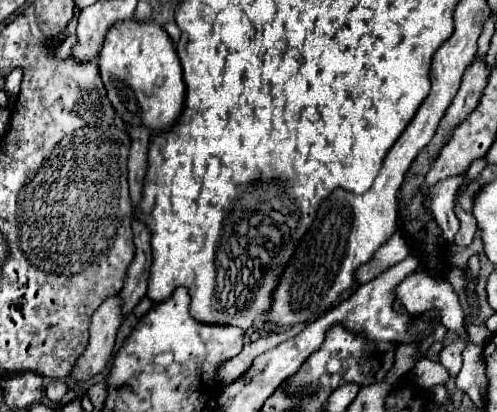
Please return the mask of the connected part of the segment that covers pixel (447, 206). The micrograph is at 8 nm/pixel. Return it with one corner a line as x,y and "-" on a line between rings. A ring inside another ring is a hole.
464,174
456,178
446,178
444,182
436,182
436,190
432,190
432,216
436,218
442,230
442,238
448,244
454,244
454,234
460,228
460,222
454,214
454,196
464,178

